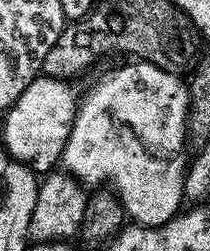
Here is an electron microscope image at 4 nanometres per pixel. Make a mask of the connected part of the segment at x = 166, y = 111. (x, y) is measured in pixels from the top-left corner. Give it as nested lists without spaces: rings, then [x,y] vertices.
[[[127,61],[124,67],[119,67],[116,71],[111,71],[88,95],[84,94],[79,101],[79,108],[75,114],[75,120],[71,126],[69,133],[69,141],[63,150],[61,160],[62,166],[67,174],[79,180],[80,183],[88,188],[98,188],[100,185],[106,185],[111,188],[119,197],[120,205],[126,211],[126,218],[132,224],[141,227],[160,227],[168,223],[170,219],[174,219],[180,214],[181,208],[184,206],[185,200],[183,197],[183,179],[187,175],[189,166],[189,154],[187,155],[187,147],[189,148],[189,136],[187,133],[187,113],[191,109],[191,93],[186,82],[183,83],[178,74],[174,71],[166,71],[152,63],[144,63],[142,61]]]

